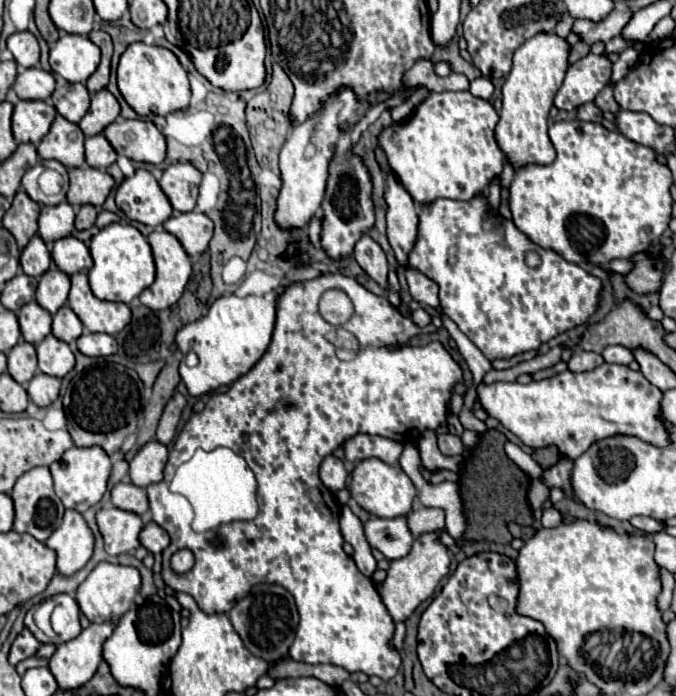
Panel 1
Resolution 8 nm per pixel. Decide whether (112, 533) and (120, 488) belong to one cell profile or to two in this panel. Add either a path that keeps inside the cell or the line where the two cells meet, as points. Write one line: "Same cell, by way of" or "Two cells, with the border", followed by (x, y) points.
Two cells, with the border (110, 504), (125, 511), (131, 511), (131, 513), (137, 513), (137, 515), (146, 520)

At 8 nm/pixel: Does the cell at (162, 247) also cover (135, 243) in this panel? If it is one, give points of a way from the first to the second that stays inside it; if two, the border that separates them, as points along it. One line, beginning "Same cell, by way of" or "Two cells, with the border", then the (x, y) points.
Two cells, with the border (137, 301), (138, 296), (155, 282), (156, 277), (153, 252), (147, 238)

